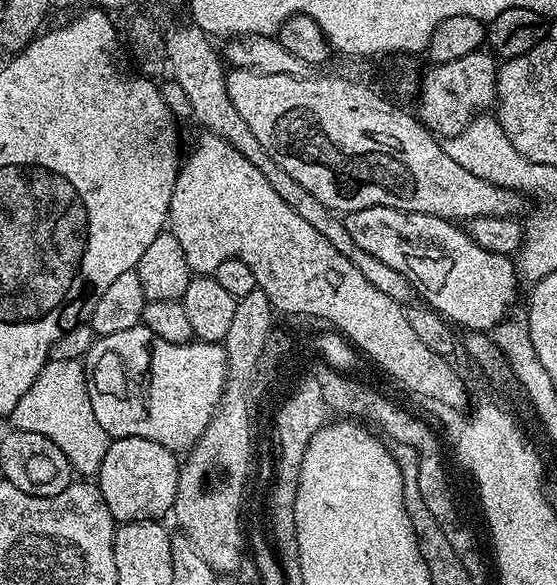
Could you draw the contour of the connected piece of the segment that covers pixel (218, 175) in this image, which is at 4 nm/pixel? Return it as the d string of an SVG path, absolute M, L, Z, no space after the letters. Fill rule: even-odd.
M208 132L199 134L197 143L193 146L193 151L190 154L188 151L187 157L181 163L181 170L178 172L175 180L175 192L171 192L171 204L169 205L169 216L167 219L168 233L173 234L175 240L179 240L180 246L183 247L183 256L187 256L187 264L190 271L197 276L212 276L215 268L219 268L219 264L223 264L223 260L231 260L232 258L243 260L243 264L247 264L247 268L251 268L251 272L255 276L257 289L265 293L267 300L273 305L274 311L281 314L284 314L286 310L312 311L312 314L324 314L326 318L332 318L333 321L337 322L337 325L342 326L342 329L349 331L349 334L353 335L353 338L360 342L361 346L369 350L374 358L377 358L378 362L384 363L384 373L386 375L390 375L397 382L402 382L407 389L414 390L417 394L422 394L423 397L428 398L430 403L434 404L436 400L440 399L443 402L461 406L461 403L471 396L470 391L465 388L464 380L457 375L457 370L452 366L452 361L449 358L444 358L435 352L431 352L431 348L427 348L427 344L420 342L417 333L411 329L411 324L407 320L405 312L399 312L402 303L395 300L387 300L384 292L383 296L381 296L381 292L375 292L371 284L365 284L363 280L359 280L359 278L363 277L357 276L359 272L351 272L355 276L345 276L343 272L349 270L349 266L345 266L345 261L348 260L347 256L343 256L314 225L307 224L307 221L303 220L303 217L299 216L295 209L291 208L291 205L287 204L275 192L274 188L271 188L271 184L267 182L266 177L259 172L258 168L255 168L241 152L237 152L227 140L220 139L219 136Z

